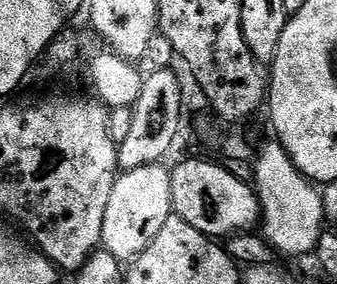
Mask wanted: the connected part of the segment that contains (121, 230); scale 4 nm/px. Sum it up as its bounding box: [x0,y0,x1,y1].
[101,165,172,264]

